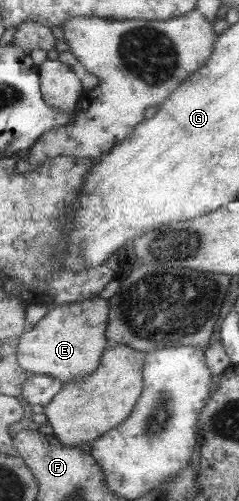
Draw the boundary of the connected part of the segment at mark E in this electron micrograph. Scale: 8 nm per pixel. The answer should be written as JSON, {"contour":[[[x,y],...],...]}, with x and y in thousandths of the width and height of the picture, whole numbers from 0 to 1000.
{"contour":[[[456,599],[301,603],[205,613],[184,637],[117,657],[79,685],[79,727],[130,749],[222,750],[268,768],[331,752],[368,752],[431,725],[431,713],[464,691],[448,671],[464,605]]]}

